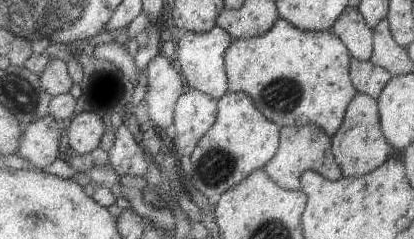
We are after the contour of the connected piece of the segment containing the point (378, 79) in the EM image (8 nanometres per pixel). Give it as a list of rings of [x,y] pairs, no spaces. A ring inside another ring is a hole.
[[[351,58],[349,61],[349,80],[355,92],[373,100],[376,100],[391,77],[385,69],[373,65],[369,60],[358,61]]]

